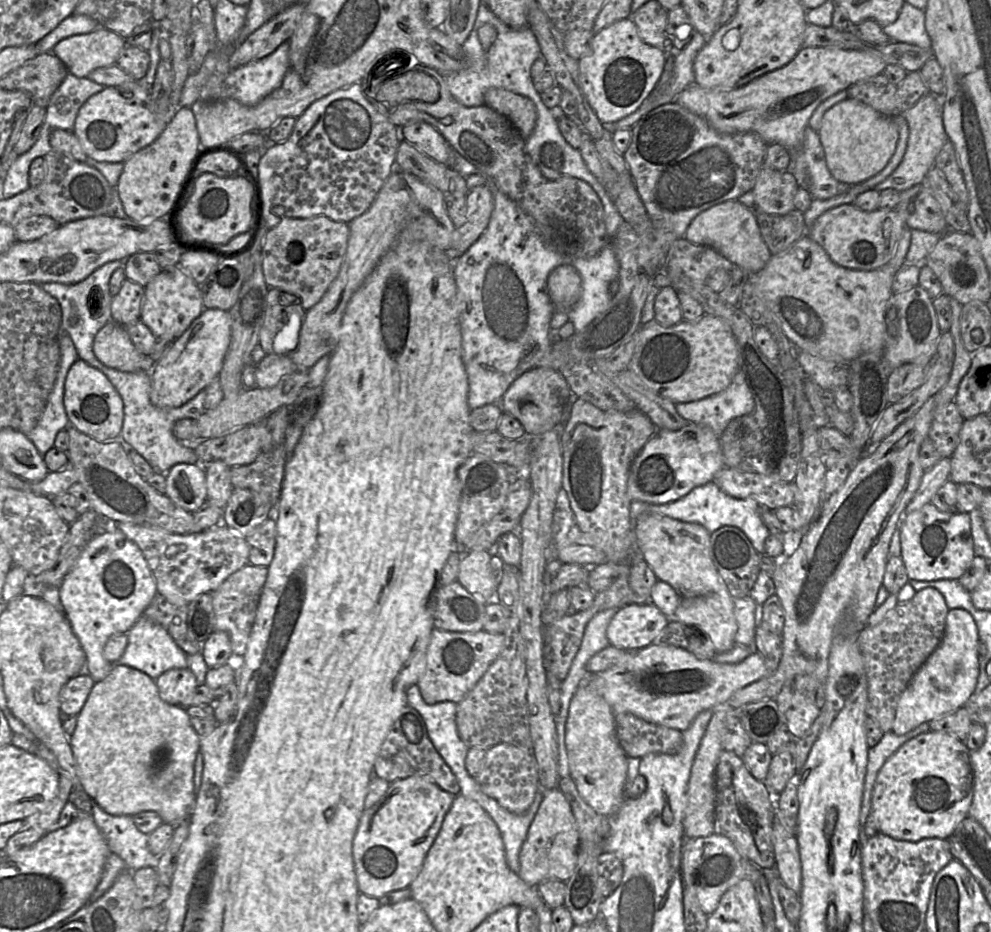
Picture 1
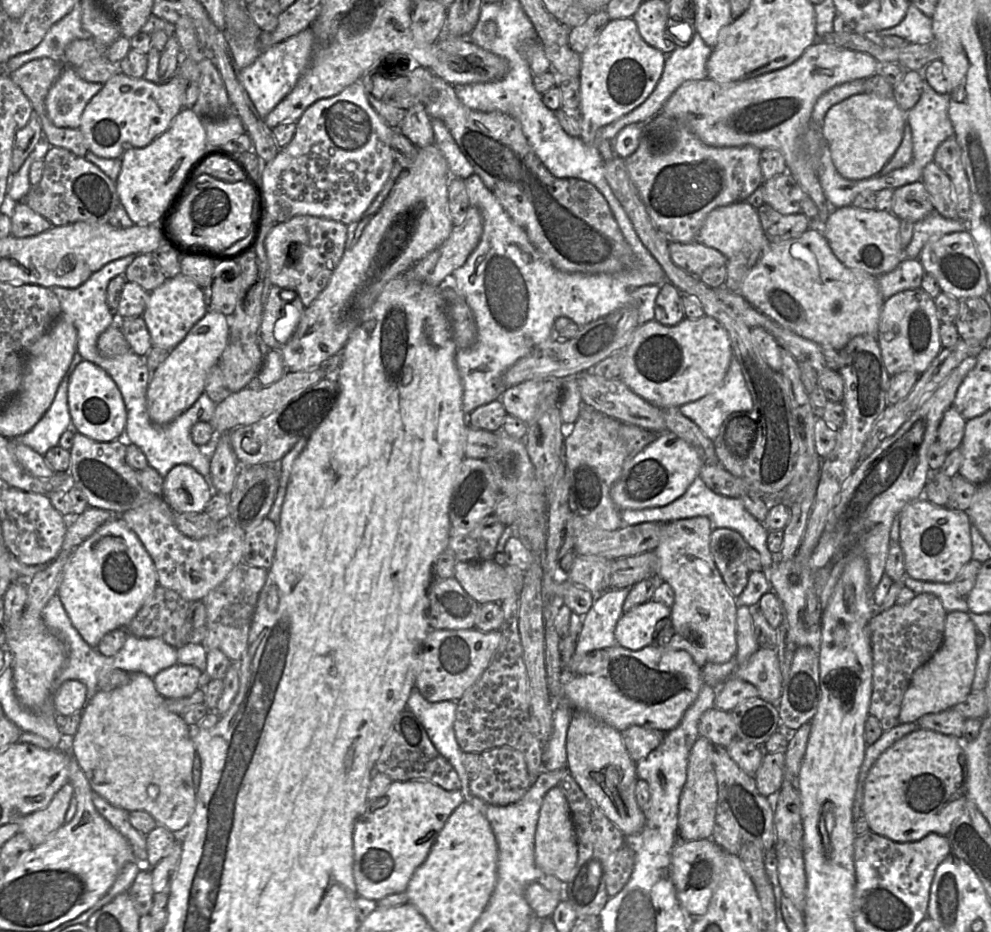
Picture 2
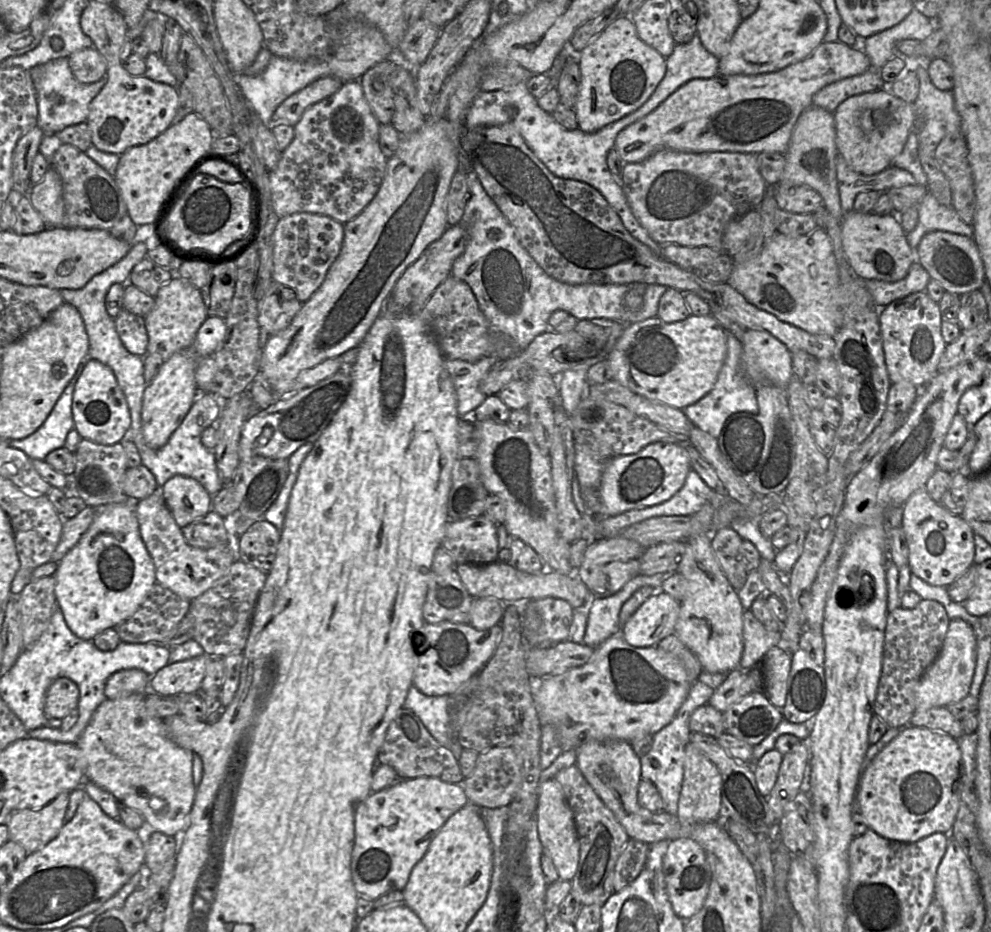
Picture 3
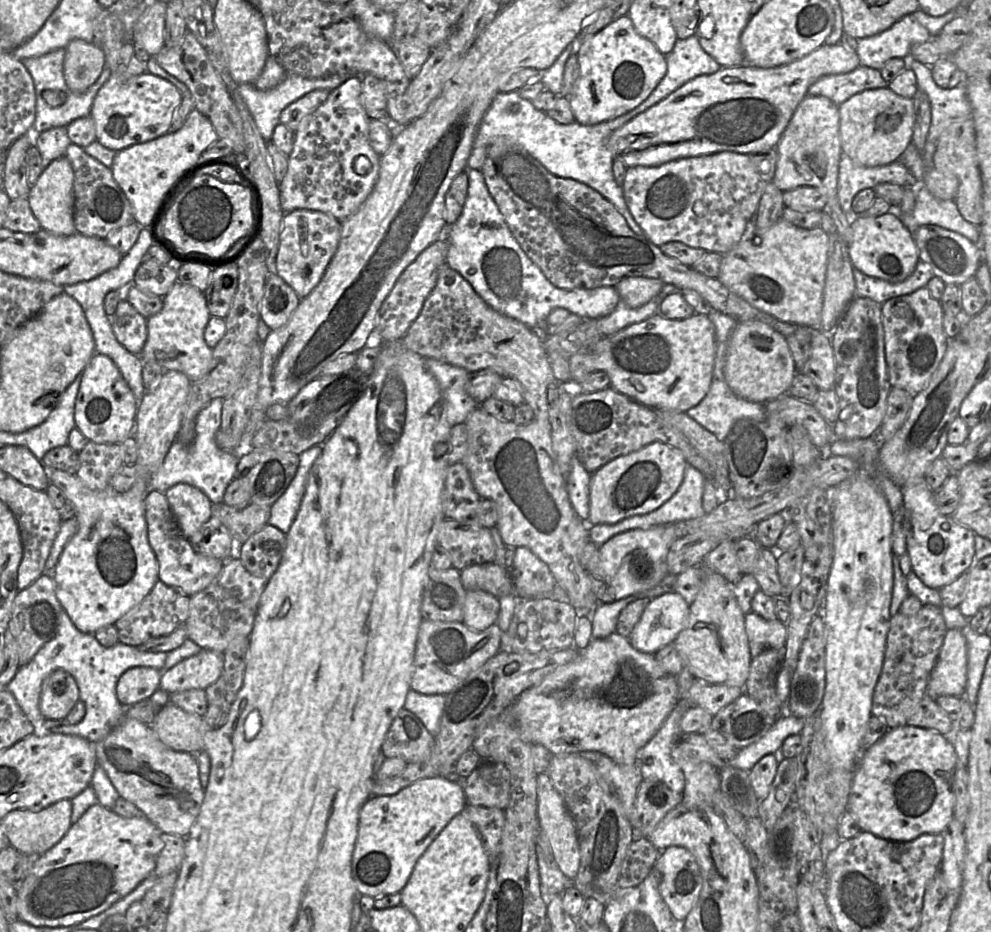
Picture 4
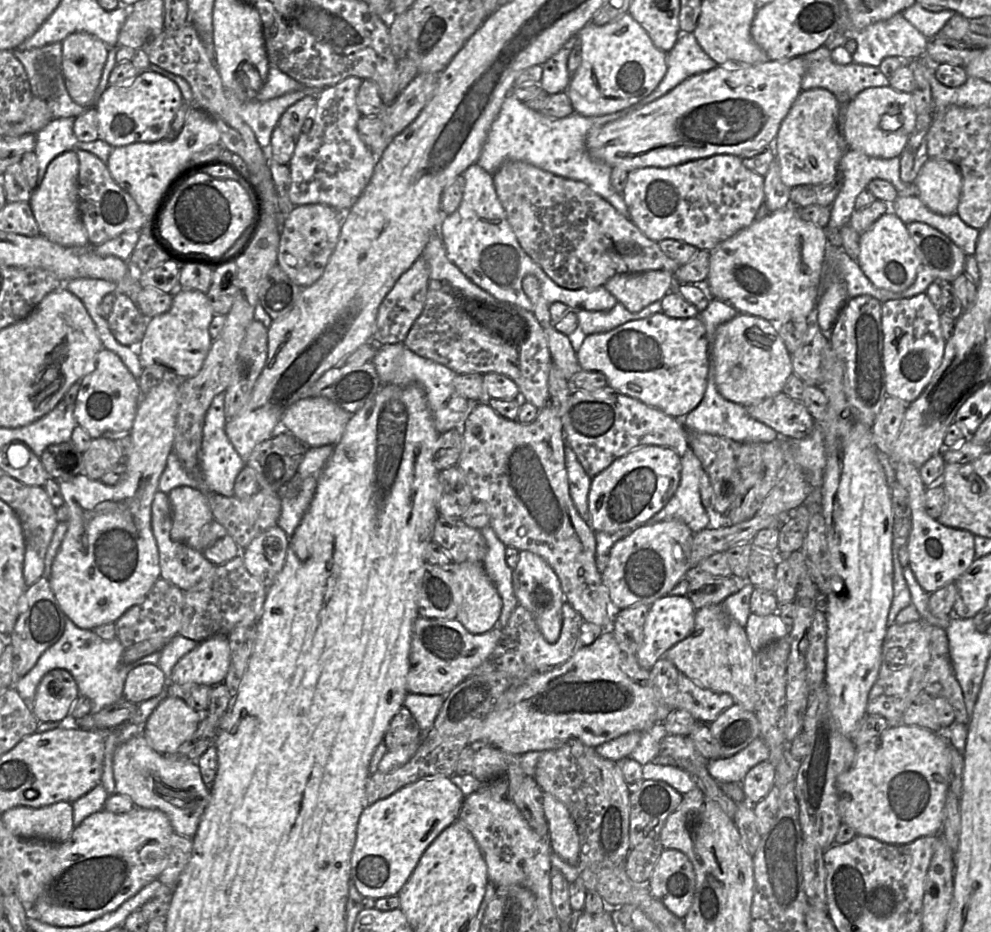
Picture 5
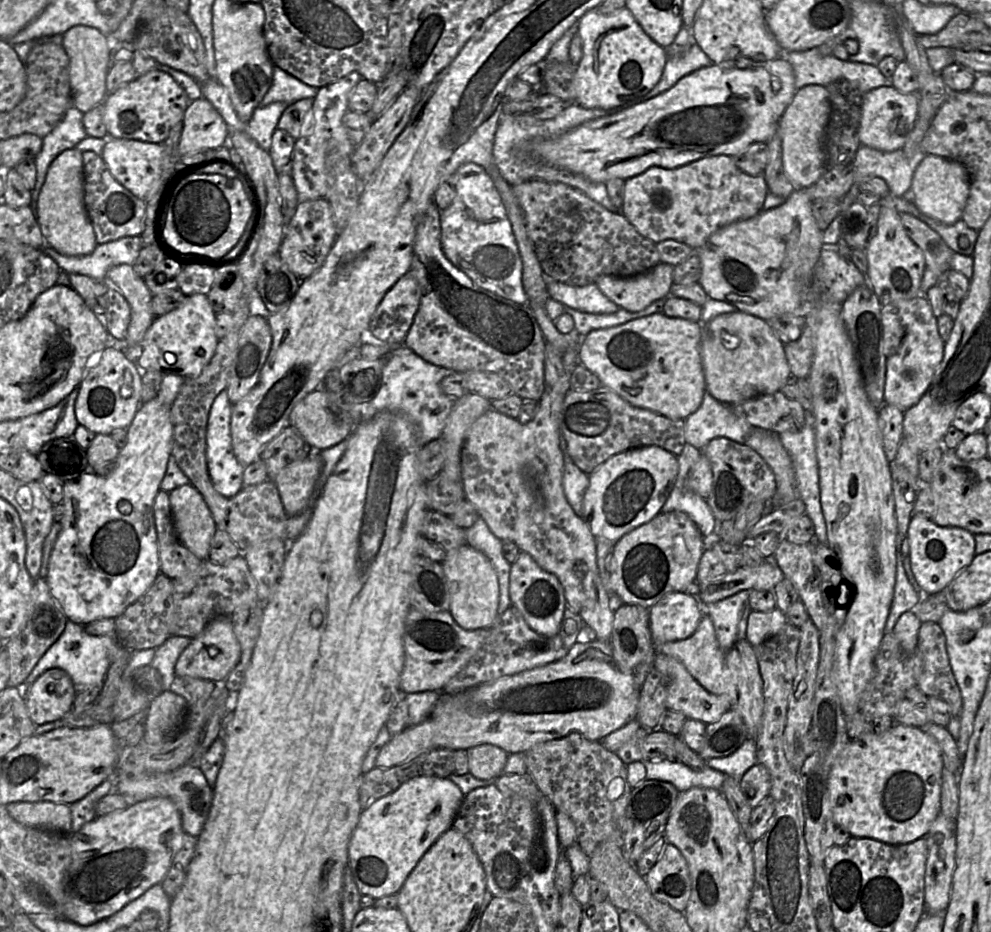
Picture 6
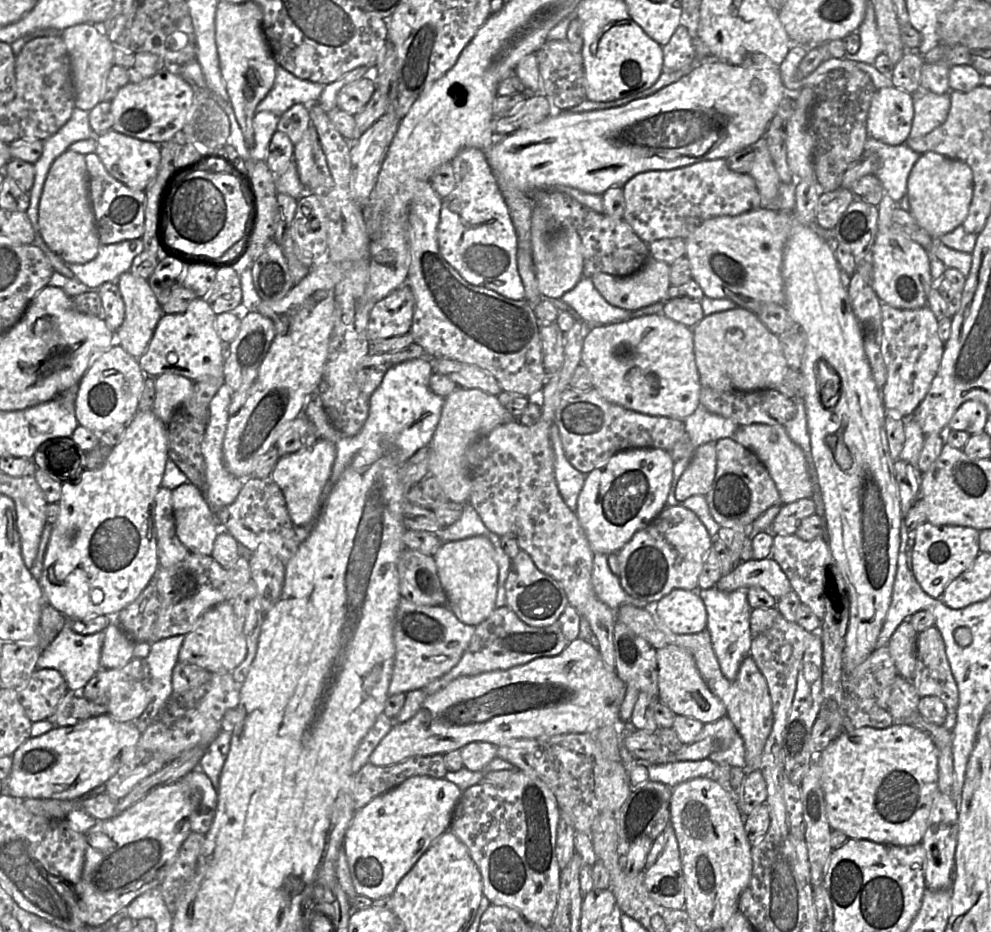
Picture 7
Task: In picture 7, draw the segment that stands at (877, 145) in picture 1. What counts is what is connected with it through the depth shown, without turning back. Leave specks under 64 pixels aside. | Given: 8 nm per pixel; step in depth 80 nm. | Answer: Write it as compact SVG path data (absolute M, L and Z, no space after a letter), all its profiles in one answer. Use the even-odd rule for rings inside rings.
M896 87L881 88L872 98L867 135L888 145L906 144L914 117L913 95Z

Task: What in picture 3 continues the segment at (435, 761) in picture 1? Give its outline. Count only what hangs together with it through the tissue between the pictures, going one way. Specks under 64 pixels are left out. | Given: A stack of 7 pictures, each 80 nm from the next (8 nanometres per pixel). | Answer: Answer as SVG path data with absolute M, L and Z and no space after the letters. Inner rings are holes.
M406 708L400 709L391 721L384 742L379 750L378 760L382 764L392 766L401 779L433 776L446 782L458 784L462 784L464 779L459 759L449 748L440 744L431 735L413 711Z

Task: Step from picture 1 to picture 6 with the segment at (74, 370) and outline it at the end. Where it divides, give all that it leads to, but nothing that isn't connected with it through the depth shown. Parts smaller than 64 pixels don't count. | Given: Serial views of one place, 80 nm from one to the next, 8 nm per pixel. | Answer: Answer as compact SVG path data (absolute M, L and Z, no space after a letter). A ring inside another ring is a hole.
M106 347L87 369L75 402L78 423L95 434L110 435L114 430L127 429L141 405L142 371L135 362L113 347Z

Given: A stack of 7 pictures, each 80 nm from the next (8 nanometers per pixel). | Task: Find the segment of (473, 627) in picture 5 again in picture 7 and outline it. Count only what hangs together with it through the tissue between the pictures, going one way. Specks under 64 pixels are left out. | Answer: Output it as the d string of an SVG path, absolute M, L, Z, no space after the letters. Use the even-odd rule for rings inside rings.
M474 536L444 542L433 557L447 595L447 605L459 621L475 627L487 619L495 609L498 587L498 566L490 540L484 536Z

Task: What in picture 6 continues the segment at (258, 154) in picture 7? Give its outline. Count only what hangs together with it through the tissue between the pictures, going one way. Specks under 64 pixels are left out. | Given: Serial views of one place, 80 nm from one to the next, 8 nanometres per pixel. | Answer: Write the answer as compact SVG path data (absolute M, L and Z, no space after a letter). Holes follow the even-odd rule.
M274 102L265 107L257 107L244 132L268 152L271 148L273 132L277 128L282 113L288 106L285 102Z

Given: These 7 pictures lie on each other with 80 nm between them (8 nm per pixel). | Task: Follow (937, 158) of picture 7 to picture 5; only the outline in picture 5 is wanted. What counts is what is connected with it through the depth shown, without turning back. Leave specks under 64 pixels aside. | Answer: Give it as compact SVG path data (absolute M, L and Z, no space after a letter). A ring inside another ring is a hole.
M929 158L921 167L914 185L918 197L931 211L940 215L957 214L962 176L954 164Z

